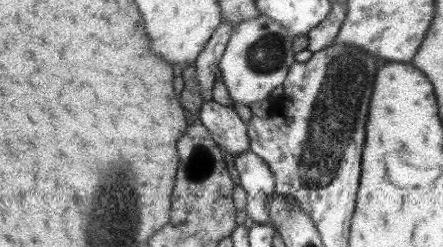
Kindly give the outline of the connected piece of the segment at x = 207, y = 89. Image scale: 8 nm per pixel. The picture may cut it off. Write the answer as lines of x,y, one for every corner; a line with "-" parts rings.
227,21
221,22
215,31
211,33
209,41
201,47
201,51
195,58
195,79
197,79
197,87
199,87
199,95
202,101
211,101
211,90
215,83
215,73
217,73
218,65
224,52
226,43
231,35
232,26

